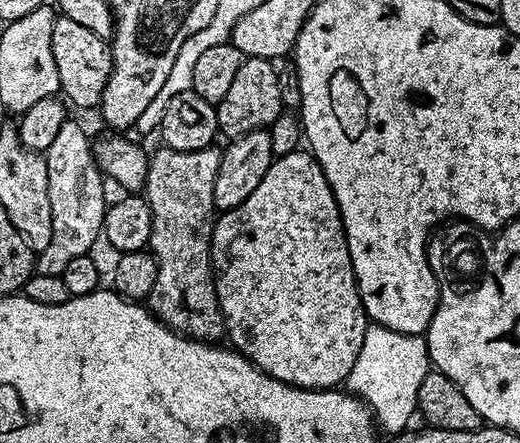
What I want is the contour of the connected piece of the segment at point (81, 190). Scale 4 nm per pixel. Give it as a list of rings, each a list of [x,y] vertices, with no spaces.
[[[63,122],[50,148],[44,152],[48,171],[48,201],[52,205],[52,241],[48,249],[37,252],[36,271],[39,275],[61,275],[75,257],[89,255],[94,242],[102,235],[108,198],[104,176],[95,160],[91,140],[86,140],[78,123]]]

